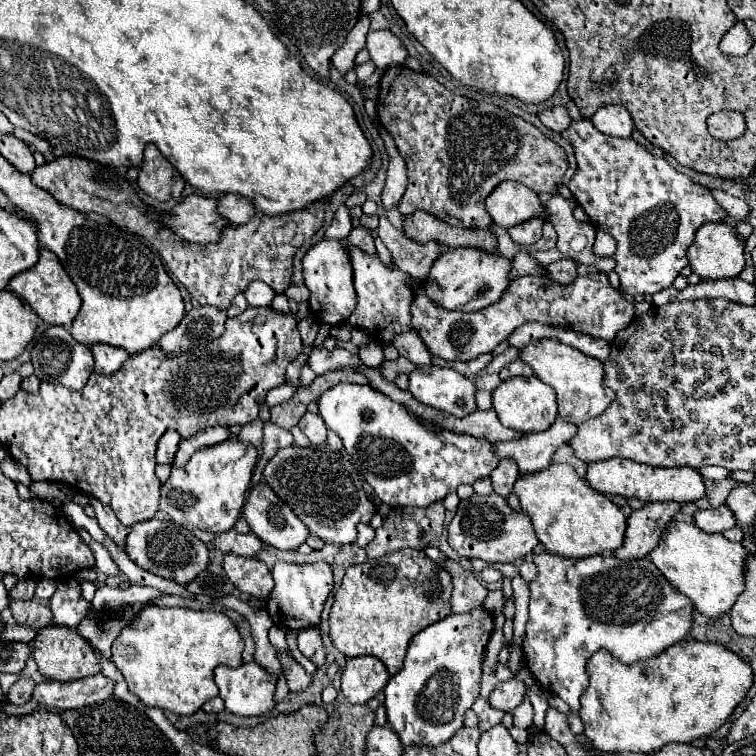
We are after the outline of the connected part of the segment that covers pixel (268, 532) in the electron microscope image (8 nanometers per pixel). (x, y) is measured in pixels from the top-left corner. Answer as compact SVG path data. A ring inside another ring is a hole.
M265 483L255 485L253 489L249 489L249 497L245 501L243 507L245 519L251 525L251 531L267 545L279 549L279 551L293 551L299 545L305 543L305 539L309 537L309 529L307 525L301 523L299 517L295 517L295 513L291 511L291 507L287 507L287 503L283 503L273 491L271 487L267 487Z

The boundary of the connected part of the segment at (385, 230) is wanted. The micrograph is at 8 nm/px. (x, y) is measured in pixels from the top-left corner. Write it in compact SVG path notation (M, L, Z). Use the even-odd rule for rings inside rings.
M385 217L379 219L377 235L389 249L393 265L397 269L419 281L427 279L427 269L441 253L441 247L437 243L415 243L413 239L397 231Z

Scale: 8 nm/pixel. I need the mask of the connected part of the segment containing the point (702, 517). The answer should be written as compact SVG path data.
M725 505L721 507L709 507L709 509L699 509L693 515L693 521L699 529L705 533L723 533L735 525L735 517L731 515L731 509Z

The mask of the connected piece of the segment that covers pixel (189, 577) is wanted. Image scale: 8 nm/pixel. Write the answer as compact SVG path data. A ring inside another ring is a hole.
M147 519L147 521L135 523L129 529L125 551L137 567L153 575L173 579L181 585L193 581L201 571L207 569L207 563L209 563L209 549L205 547L205 543L199 541L191 529L165 519Z

